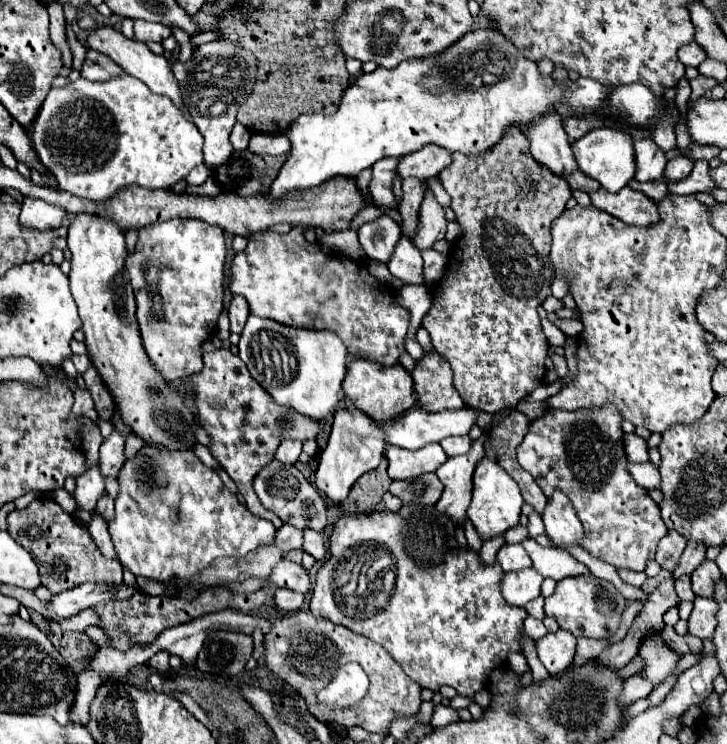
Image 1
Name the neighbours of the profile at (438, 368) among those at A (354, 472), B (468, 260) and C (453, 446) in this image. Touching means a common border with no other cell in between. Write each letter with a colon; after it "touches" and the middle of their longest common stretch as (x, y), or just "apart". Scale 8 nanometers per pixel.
A: apart
B: touches (452, 375)
C: apart

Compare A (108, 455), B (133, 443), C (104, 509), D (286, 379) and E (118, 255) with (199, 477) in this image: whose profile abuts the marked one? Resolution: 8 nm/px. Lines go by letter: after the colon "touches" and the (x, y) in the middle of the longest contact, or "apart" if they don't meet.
A: touches (121, 468)
B: touches (135, 454)
C: touches (114, 512)
D: apart
E: touches (167, 449)

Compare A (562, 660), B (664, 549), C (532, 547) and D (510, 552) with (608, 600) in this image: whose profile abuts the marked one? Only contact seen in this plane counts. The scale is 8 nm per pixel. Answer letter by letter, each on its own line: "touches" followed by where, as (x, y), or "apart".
A: touches (569, 632)
B: apart
C: touches (573, 576)
D: apart

